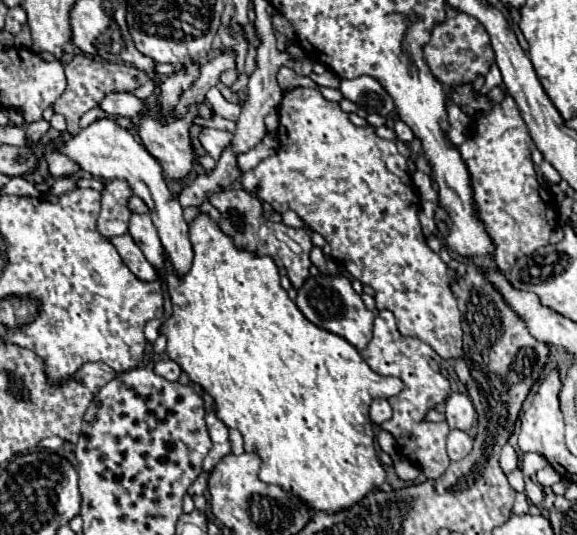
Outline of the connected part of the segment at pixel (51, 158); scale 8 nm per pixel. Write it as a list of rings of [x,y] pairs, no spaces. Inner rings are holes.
[[[44,151],[44,157],[53,177],[62,177],[62,175],[70,176],[80,169],[77,163],[71,161],[67,155],[59,155],[59,153]]]

